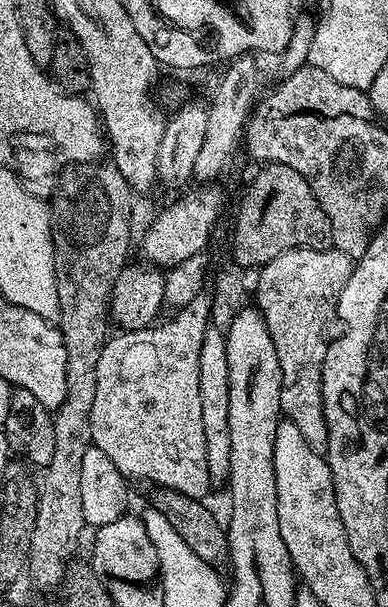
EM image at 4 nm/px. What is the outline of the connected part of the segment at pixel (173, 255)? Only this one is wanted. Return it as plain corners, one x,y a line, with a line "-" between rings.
216,185
196,186
177,194
173,198
177,199
165,211
158,212
156,220
145,229
140,251
145,255
143,258
153,267
167,269
205,250
203,247
207,245
208,238
211,237
212,230
224,211
224,195

